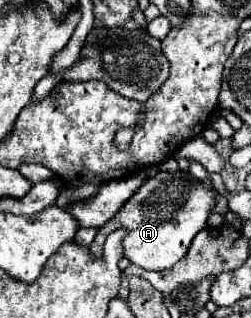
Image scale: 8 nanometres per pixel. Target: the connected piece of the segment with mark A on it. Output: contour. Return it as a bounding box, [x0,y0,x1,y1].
[90,172,218,270]

